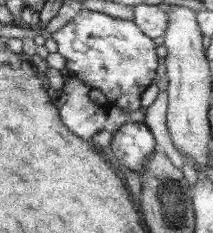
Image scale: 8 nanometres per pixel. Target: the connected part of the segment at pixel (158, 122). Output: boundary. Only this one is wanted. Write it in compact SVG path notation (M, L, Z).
M161 91L156 100L146 108L144 123L149 126L149 130L152 131L157 138L159 150L165 151L173 166L177 166L179 170L182 170L186 161L172 143L171 135L166 125L167 109L168 94L165 91Z

